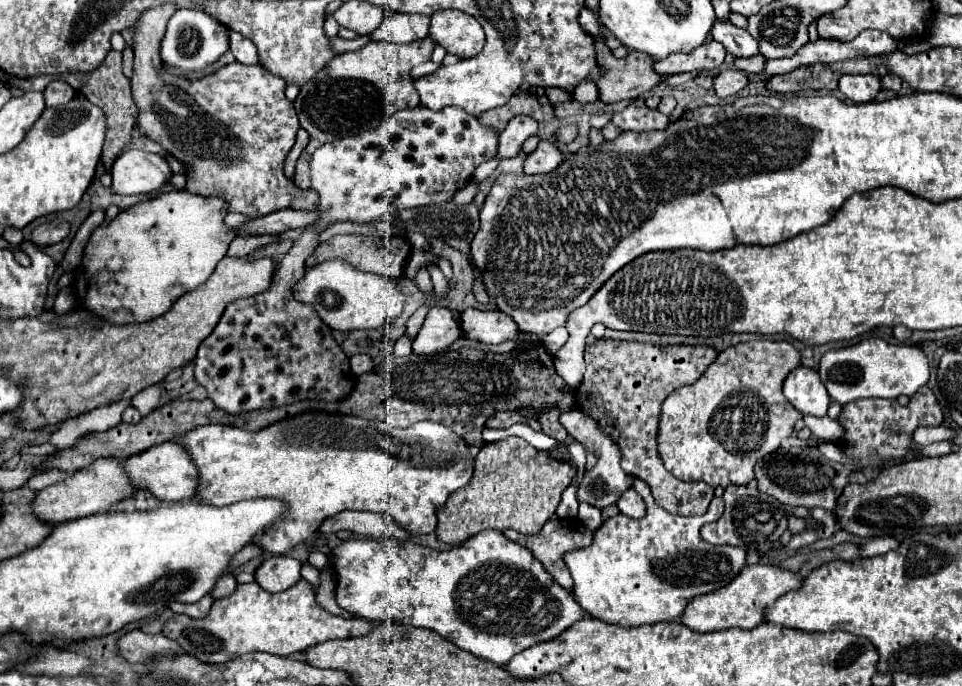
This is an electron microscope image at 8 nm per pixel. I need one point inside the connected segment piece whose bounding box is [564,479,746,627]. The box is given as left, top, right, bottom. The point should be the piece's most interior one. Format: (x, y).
(636, 571)

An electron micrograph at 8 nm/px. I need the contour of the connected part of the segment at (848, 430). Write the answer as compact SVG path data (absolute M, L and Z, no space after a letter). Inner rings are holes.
M928 385L920 387L916 395L910 397L908 405L900 405L896 399L860 399L856 403L848 403L842 407L838 421L844 427L844 445L842 451L848 457L856 459L860 469L864 467L880 467L888 461L908 459L908 451L912 451L912 433L920 425L938 427L944 421L942 407L936 395L930 391Z

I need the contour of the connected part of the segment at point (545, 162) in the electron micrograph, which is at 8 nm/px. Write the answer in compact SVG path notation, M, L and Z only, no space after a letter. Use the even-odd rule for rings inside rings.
M542 141L530 155L524 159L524 173L536 175L536 173L550 173L562 163L564 155L552 141Z

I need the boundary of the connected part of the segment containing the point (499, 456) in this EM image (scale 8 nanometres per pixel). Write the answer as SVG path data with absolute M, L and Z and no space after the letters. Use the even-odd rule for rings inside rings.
M518 437L488 443L474 459L474 475L468 487L452 493L436 511L436 539L448 545L458 545L484 529L514 529L532 535L556 513L560 495L574 475L574 467L552 459L546 451L538 451Z

